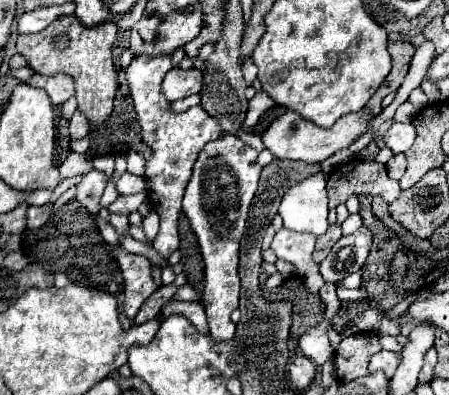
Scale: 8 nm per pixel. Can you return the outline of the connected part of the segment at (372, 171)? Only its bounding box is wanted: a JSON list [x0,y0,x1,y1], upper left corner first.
[326,160,400,210]

